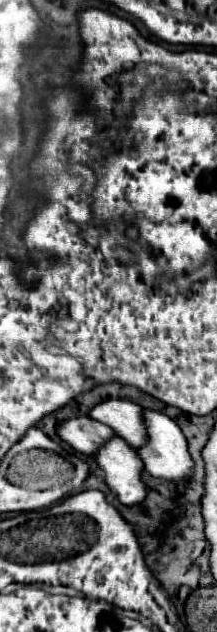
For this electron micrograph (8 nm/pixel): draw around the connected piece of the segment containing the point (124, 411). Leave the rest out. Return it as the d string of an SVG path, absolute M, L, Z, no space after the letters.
M105 400L97 404L89 416L111 426L119 438L123 438L133 448L141 448L145 444L145 416L141 416L143 408L129 400Z

